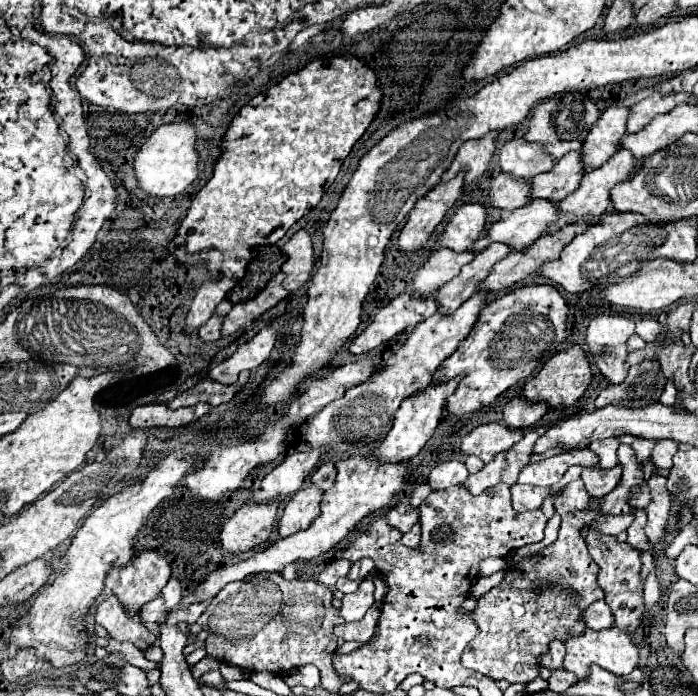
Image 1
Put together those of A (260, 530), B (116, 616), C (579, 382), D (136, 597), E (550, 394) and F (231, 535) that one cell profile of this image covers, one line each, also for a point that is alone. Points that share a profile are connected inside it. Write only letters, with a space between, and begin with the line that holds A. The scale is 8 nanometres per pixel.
A F
B
C E
D

